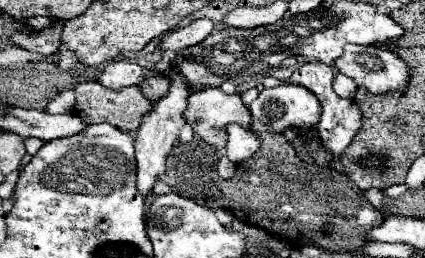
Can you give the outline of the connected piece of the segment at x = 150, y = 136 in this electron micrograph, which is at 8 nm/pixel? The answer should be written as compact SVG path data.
M179 70L171 72L169 74L171 78L171 86L169 86L169 92L159 98L155 104L153 104L153 110L149 114L143 116L143 122L137 130L137 136L135 136L135 158L137 158L137 188L143 196L147 196L153 188L153 182L157 180L159 174L165 172L165 158L167 154L171 152L171 148L177 144L177 136L179 136L179 130L185 126L185 120L183 120L183 110L187 108L187 100L191 96L191 88L187 84L187 80L179 74Z

